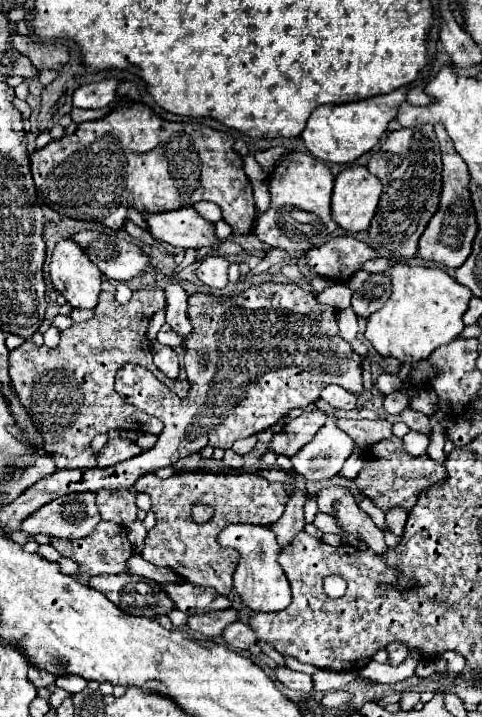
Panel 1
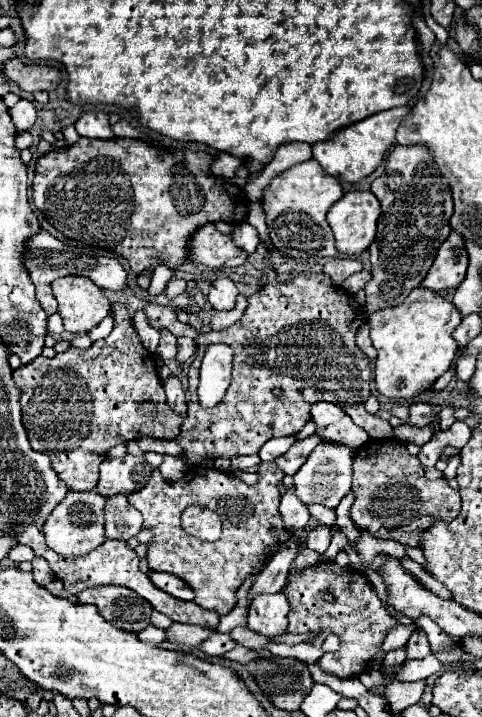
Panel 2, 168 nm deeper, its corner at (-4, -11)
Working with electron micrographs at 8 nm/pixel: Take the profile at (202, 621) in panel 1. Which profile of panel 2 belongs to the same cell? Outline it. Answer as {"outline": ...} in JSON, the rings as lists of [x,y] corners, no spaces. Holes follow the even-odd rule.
{"outline":[[[172,624],[166,630],[166,638],[170,642],[178,642],[190,648],[200,646],[208,636],[212,636],[216,630],[214,628],[206,628],[206,626],[196,626],[196,624]]]}

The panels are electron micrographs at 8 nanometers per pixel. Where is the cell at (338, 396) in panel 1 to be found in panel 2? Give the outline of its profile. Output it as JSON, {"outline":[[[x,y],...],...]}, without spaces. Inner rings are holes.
{"outline":[[[330,402],[314,404],[312,420],[316,422],[316,432],[322,436],[322,440],[338,440],[340,444],[360,448],[370,438],[340,406]]]}

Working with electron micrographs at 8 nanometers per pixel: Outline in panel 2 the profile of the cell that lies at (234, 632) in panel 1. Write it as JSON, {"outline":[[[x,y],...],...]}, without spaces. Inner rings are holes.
{"outline":[[[216,632],[216,636],[212,636],[206,644],[202,644],[200,650],[202,650],[206,656],[224,656],[226,652],[234,650],[236,646],[238,646],[238,642],[234,642],[230,634]]]}

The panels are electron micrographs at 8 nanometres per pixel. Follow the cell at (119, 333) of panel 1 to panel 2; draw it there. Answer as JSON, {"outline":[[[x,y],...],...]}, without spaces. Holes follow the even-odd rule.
{"outline":[[[120,302],[112,304],[112,318],[114,318],[114,330],[108,338],[102,338],[94,342],[90,348],[68,348],[62,354],[56,354],[54,358],[38,356],[30,364],[24,364],[14,370],[12,378],[16,386],[20,388],[20,404],[22,404],[22,424],[28,432],[30,446],[34,450],[40,450],[50,456],[52,468],[58,474],[58,478],[68,486],[68,490],[92,490],[98,482],[98,466],[102,464],[106,452],[116,446],[130,440],[140,440],[144,436],[150,438],[164,438],[174,440],[180,432],[182,416],[174,414],[168,408],[162,380],[156,372],[156,360],[154,354],[150,354],[136,334],[136,328],[132,324],[132,316],[128,308]],[[140,400],[152,400],[158,406],[158,418],[146,420],[136,410],[136,402]]]}

